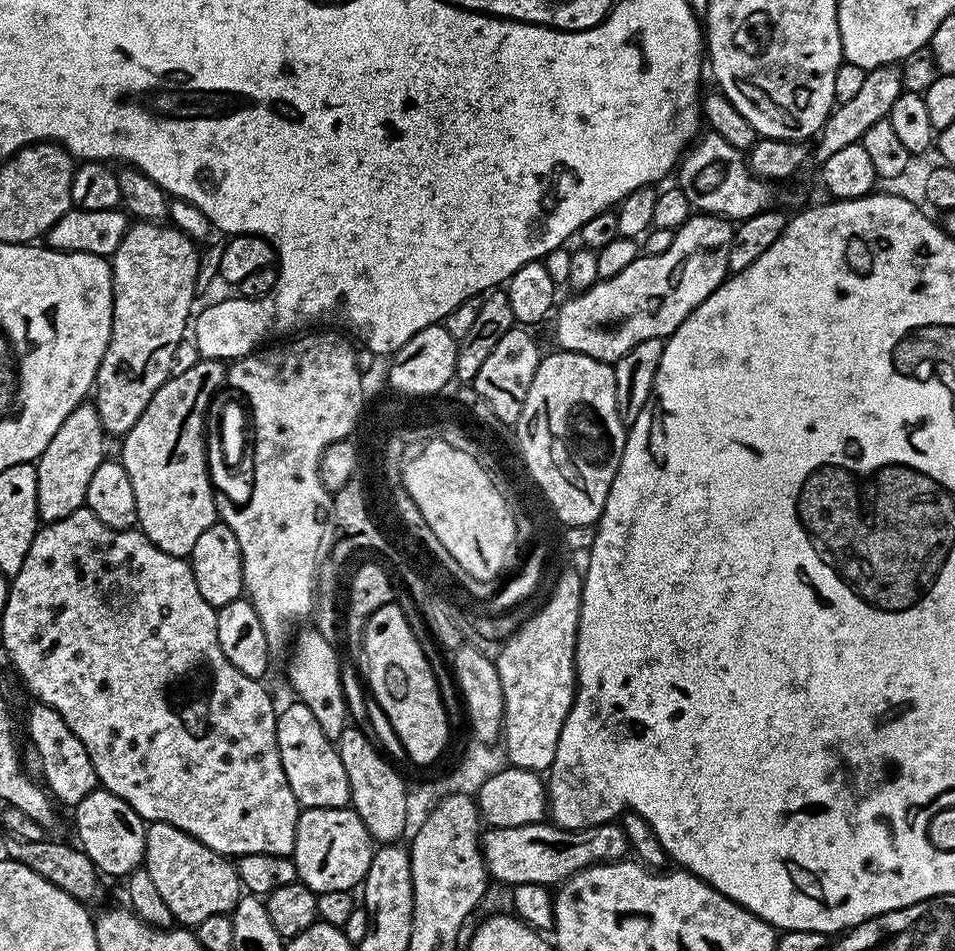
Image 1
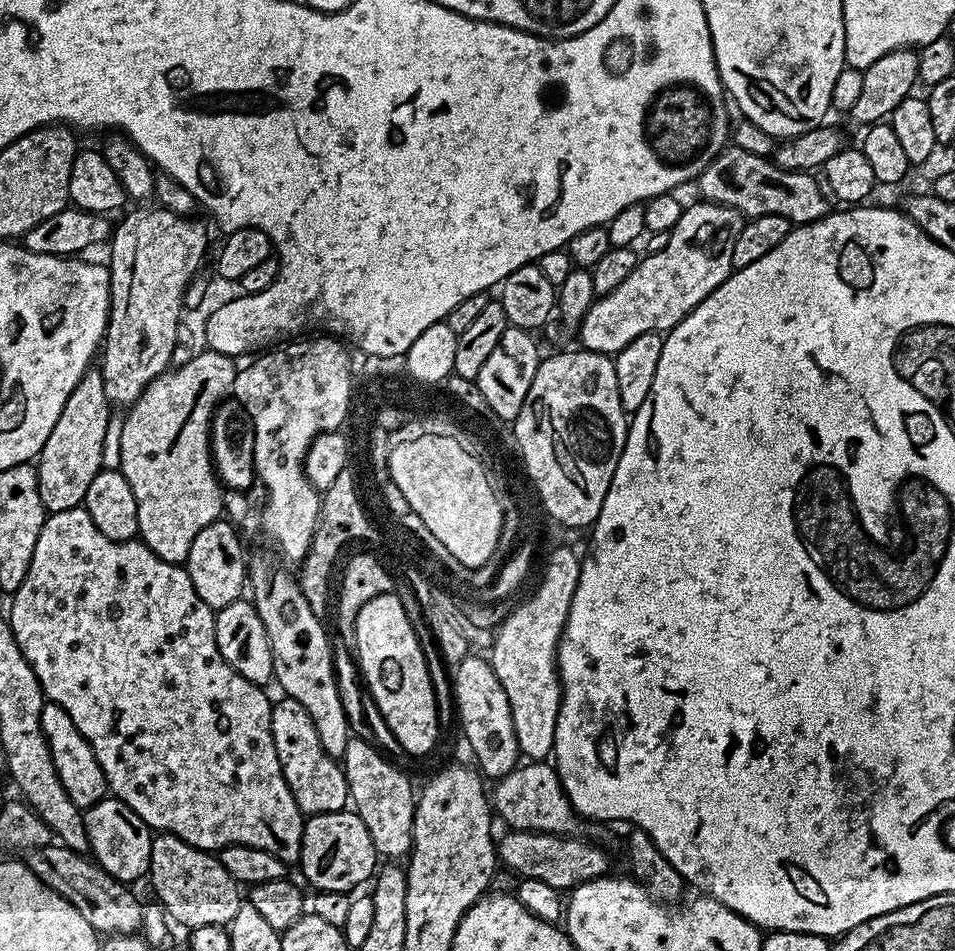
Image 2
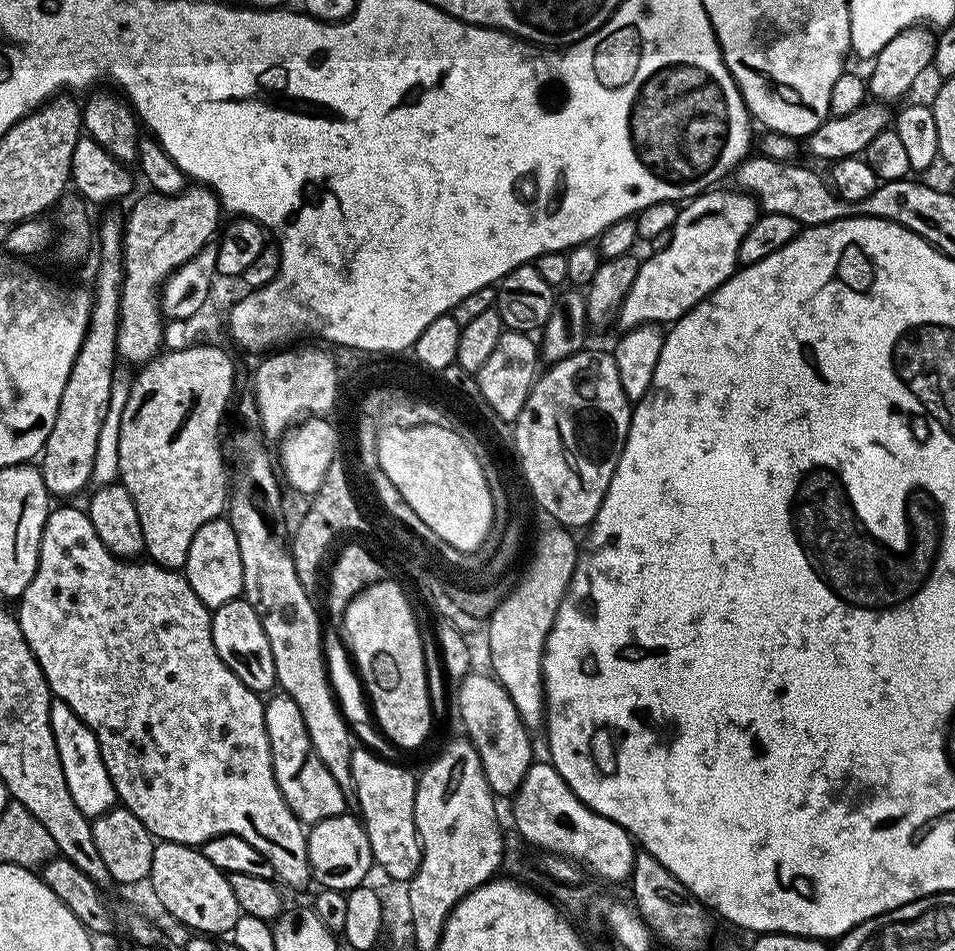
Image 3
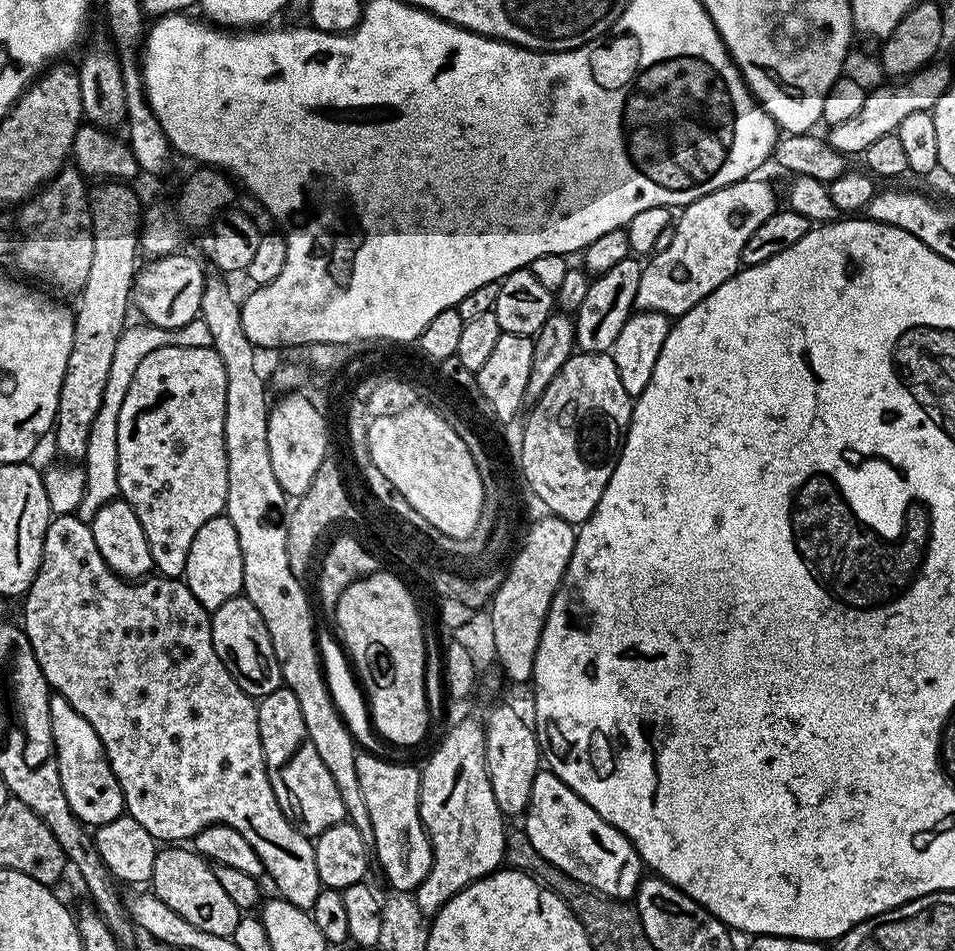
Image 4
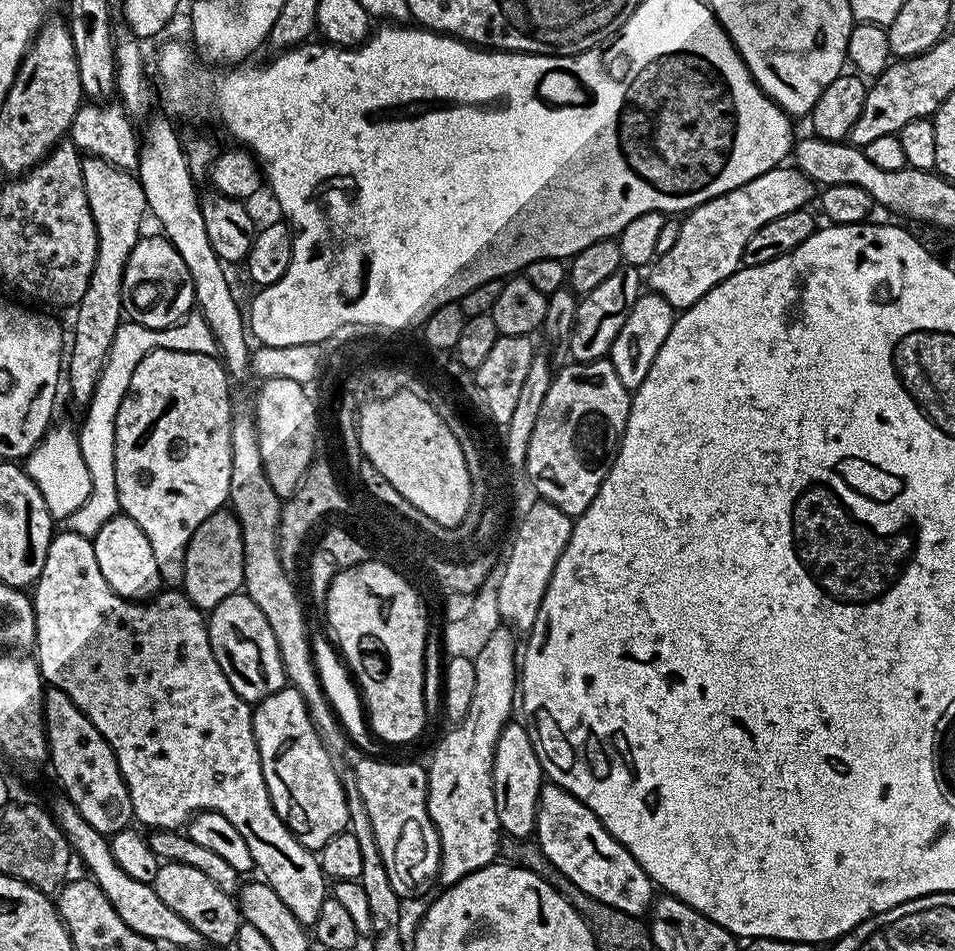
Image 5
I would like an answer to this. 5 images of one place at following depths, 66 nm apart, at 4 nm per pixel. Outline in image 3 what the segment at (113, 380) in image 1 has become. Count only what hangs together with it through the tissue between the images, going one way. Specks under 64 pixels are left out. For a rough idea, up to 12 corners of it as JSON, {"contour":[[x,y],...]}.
{"contour":[[207,186],[137,195],[116,355],[161,351],[161,289],[221,227]]}

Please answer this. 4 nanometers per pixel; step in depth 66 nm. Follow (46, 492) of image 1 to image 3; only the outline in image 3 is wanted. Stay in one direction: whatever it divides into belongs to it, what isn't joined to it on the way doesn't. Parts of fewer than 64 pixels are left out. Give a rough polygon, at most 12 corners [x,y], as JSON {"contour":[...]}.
{"contour":[[125,217],[98,220],[92,313],[38,461],[89,487],[117,375]]}

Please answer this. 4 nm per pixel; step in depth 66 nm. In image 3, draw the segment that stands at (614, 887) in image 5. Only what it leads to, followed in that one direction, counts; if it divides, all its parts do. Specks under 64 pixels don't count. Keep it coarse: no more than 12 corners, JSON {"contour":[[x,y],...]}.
{"contour":[[533,762],[511,823],[541,853],[612,884],[638,851],[552,763]]}

